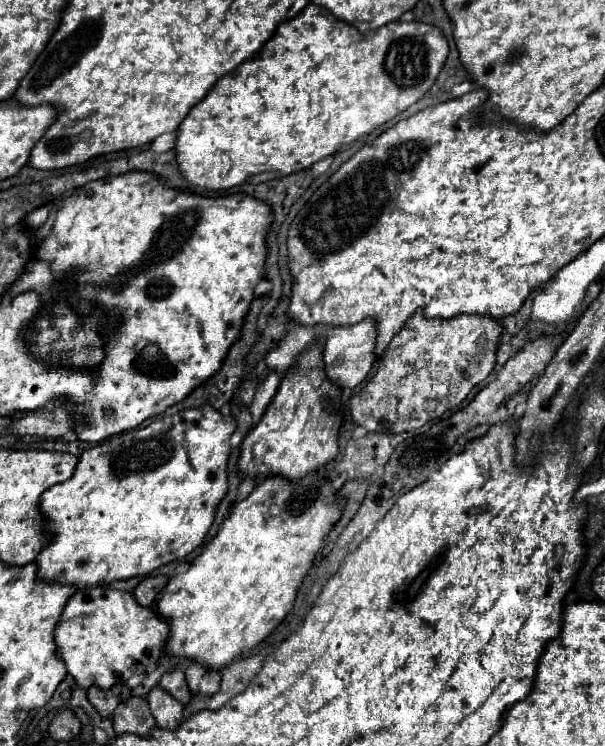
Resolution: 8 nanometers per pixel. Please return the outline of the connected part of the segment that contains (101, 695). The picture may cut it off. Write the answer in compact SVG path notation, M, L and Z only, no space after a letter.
M120 684L110 690L102 690L102 688L92 686L92 688L88 688L88 700L96 706L96 710L100 712L102 718L110 718L114 708L122 700L122 690L124 690L124 686L120 686Z

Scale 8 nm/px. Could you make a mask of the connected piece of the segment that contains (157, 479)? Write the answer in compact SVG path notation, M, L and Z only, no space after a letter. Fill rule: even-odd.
M204 404L204 408L188 408L188 410L182 410L178 414L158 418L158 420L150 422L148 426L122 432L118 436L108 438L108 442L104 442L104 444L98 444L94 448L84 450L80 456L80 462L76 466L74 476L62 484L58 484L58 486L52 486L48 492L42 494L40 510L44 512L44 516L48 516L46 518L48 520L46 530L52 532L50 534L52 538L50 538L50 544L36 558L38 576L42 576L46 580L60 580L62 584L74 584L78 588L86 588L86 586L98 586L102 582L146 576L146 574L154 572L156 568L164 566L176 558L182 560L186 554L190 554L194 548L198 548L204 542L204 536L208 534L208 530L214 522L214 512L228 492L228 458L230 458L230 450L232 450L230 448L230 436L234 434L234 430L236 430L236 420L232 416L222 416L218 410L208 408L208 404Z

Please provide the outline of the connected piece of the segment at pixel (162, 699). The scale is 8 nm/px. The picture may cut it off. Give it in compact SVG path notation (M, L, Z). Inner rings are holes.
M154 686L150 690L148 704L150 704L152 716L156 718L156 724L160 728L174 730L174 728L180 726L180 720L184 720L184 716L182 716L184 706L174 696L170 696L164 688L160 688L160 686Z

